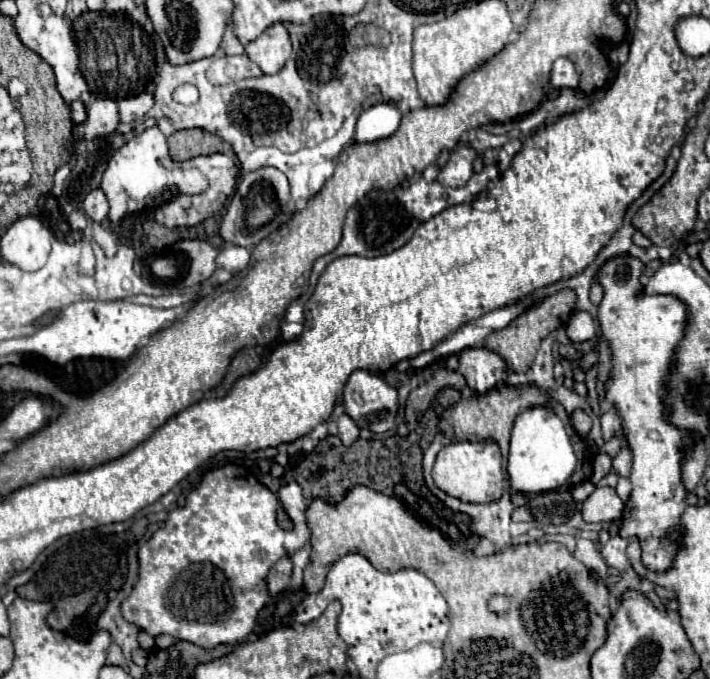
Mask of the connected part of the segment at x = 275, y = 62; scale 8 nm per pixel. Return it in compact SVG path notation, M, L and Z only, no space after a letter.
M282 23L270 25L258 39L246 45L246 55L264 71L278 73L292 53L288 31Z

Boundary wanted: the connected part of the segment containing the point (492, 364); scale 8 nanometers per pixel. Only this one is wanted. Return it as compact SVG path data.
M468 347L460 353L458 371L464 375L470 389L474 389L476 393L484 393L486 389L492 389L504 379L506 363L490 349Z

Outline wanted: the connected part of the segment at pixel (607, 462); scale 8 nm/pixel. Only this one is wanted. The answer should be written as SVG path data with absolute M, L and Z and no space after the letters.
M600 453L600 455L596 455L596 459L594 459L594 473L592 473L590 481L596 485L596 483L598 483L602 477L606 477L610 471L612 471L612 459L610 459L606 453Z

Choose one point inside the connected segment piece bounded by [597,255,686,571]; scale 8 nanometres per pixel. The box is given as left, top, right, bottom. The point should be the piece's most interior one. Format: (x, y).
(642, 331)

